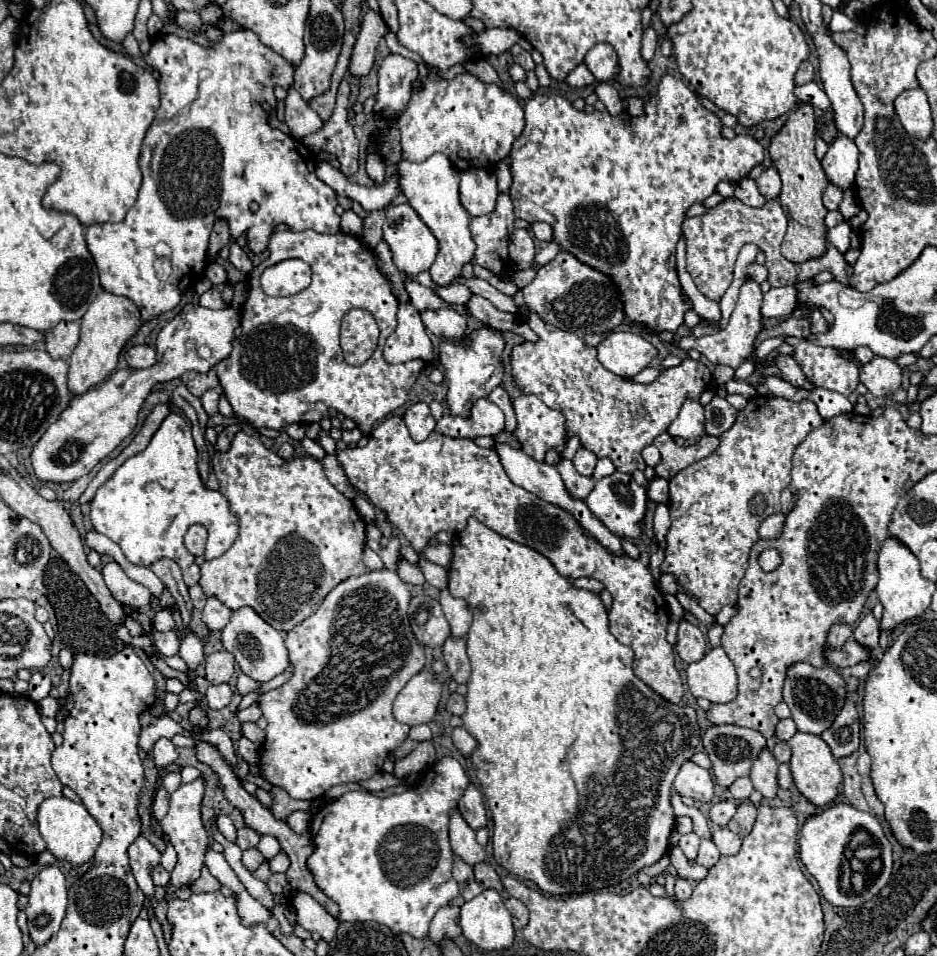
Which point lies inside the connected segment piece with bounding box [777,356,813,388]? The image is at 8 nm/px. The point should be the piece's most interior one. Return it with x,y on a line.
791,373

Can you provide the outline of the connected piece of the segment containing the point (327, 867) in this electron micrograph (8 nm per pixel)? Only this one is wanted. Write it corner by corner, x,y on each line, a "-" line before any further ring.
443,756
425,772
423,784
417,784
407,792
379,798
371,792
355,790
327,802
313,814
309,826
313,854
307,858
307,868
317,888
339,906
339,920
379,922
389,926
395,934
409,934
413,938
427,936
437,910
459,896
459,884
451,876
453,850
449,846
447,828
449,812
457,806
469,782
471,780
459,762
451,756

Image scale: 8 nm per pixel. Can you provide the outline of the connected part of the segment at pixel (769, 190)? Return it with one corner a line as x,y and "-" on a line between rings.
767,168
759,178
757,178
757,186
759,186
759,192
767,198
767,200
773,200
781,194
781,178
779,178
779,172
777,168

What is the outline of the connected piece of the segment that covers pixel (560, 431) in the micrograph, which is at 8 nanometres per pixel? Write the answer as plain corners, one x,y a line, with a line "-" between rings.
521,394
513,402
517,414
517,430
513,436
519,440
521,450
535,458
545,460
545,452
555,448
557,452
565,446
565,416
545,406
533,394

